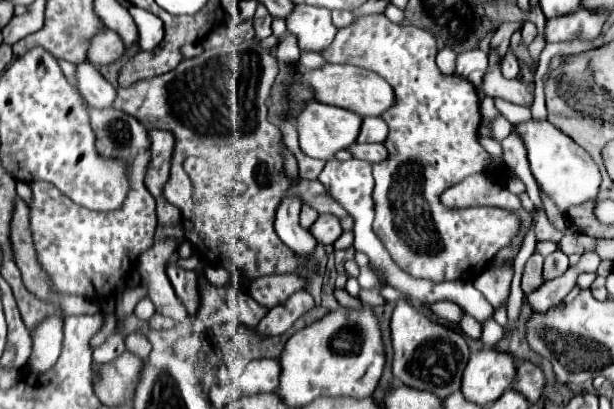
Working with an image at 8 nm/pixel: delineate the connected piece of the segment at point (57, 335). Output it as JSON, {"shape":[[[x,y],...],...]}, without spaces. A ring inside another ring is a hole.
{"shape":[[[49,317],[43,323],[39,323],[33,331],[35,331],[35,333],[31,333],[33,353],[29,357],[27,369],[31,369],[31,373],[45,373],[47,369],[53,369],[53,365],[61,353],[63,319]]]}

